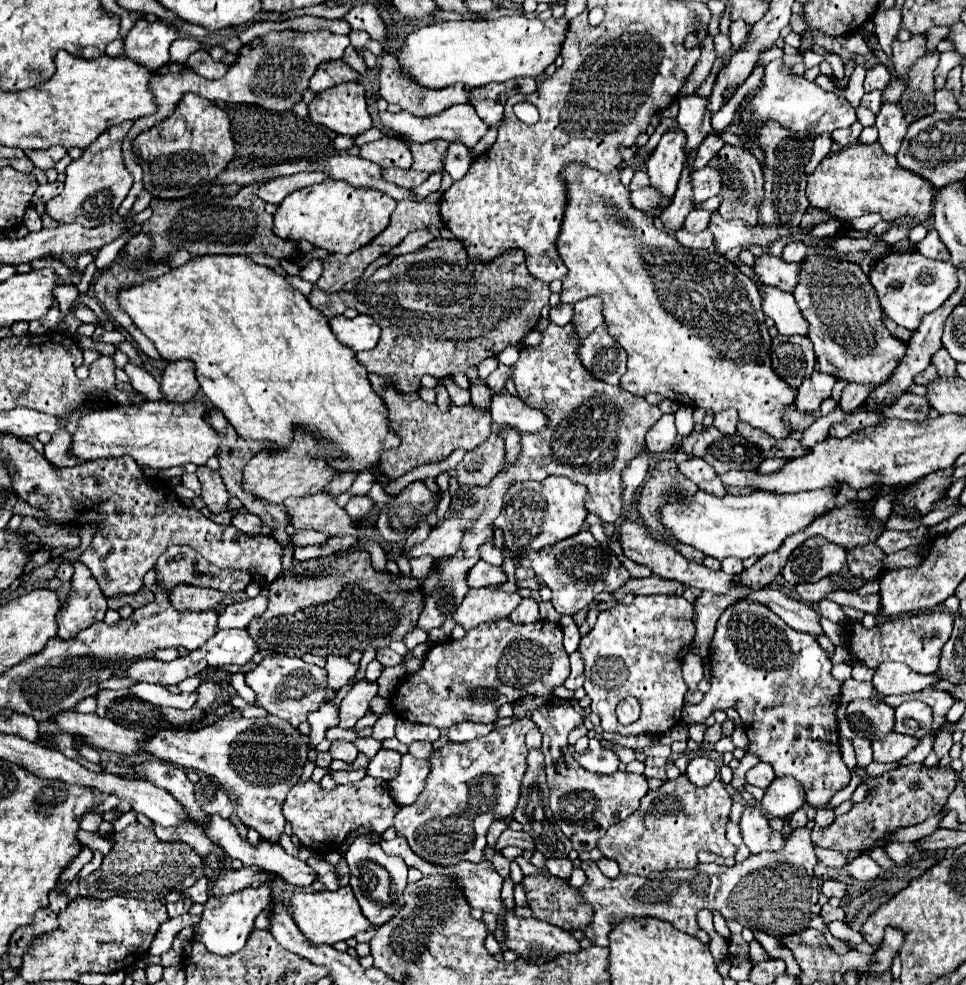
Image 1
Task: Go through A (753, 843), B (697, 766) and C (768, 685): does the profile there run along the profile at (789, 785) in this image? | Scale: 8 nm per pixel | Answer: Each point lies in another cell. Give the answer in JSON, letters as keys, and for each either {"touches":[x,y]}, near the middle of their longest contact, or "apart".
{"A":{"touches":[762,810]},"B":"apart","C":{"touches":[799,782]}}

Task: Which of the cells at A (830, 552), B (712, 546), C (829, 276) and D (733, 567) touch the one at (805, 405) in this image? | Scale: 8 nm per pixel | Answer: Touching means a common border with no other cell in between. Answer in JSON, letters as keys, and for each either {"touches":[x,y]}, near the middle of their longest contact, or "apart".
{"A":"apart","B":"apart","C":{"touches":[828,373]},"D":"apart"}

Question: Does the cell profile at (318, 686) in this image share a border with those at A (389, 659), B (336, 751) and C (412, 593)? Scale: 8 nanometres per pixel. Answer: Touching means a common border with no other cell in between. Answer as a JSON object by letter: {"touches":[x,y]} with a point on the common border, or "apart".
{"A":"apart","B":"apart","C":{"touches":[289,655]}}

